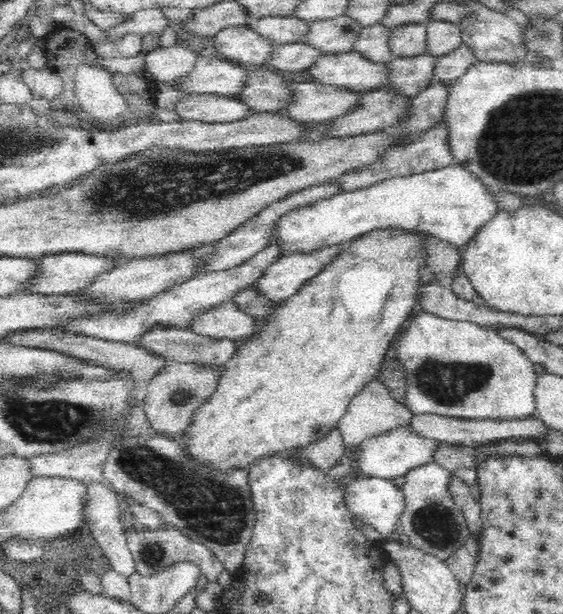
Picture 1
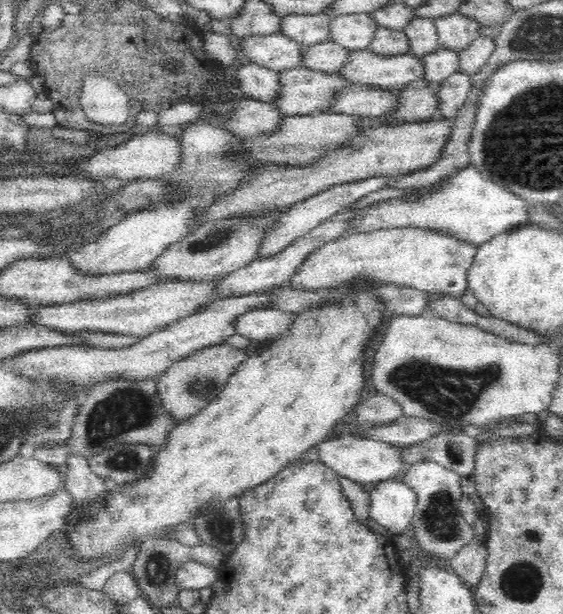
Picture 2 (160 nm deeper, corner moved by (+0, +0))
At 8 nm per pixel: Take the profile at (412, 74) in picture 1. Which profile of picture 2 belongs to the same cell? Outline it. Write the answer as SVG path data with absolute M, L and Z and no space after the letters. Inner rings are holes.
M439 47L436 52L423 56L424 80L433 84L441 84L454 73L460 72L459 51L452 48Z

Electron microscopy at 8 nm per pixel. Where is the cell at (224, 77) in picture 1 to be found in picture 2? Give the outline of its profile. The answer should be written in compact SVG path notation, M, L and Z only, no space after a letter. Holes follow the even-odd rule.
M258 64L236 67L235 80L238 92L250 99L274 103L279 96L279 72Z

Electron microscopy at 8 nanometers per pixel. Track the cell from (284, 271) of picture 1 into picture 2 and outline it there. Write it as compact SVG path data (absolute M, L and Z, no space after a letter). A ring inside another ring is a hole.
M422 227L381 229L347 234L316 249L288 282L298 291L340 288L355 281L376 281L380 285L406 286L431 295L460 299L469 288L467 273L474 264L478 244Z

